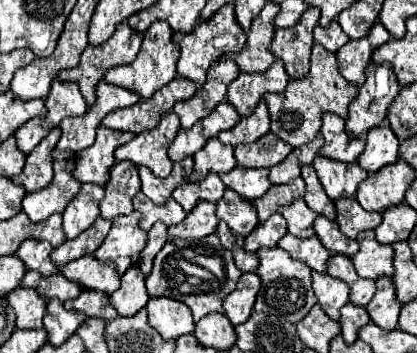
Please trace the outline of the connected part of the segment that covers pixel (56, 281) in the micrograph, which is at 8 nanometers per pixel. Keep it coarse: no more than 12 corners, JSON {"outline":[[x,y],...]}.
{"outline":[[27,271],[23,287],[35,287],[45,299],[75,299],[81,293],[61,273],[41,277]]}

